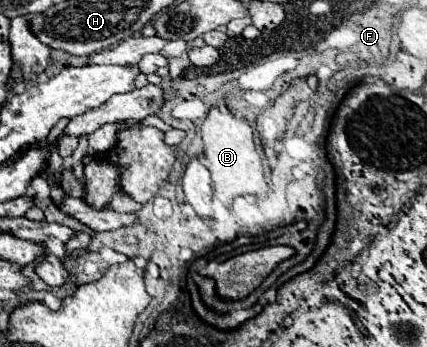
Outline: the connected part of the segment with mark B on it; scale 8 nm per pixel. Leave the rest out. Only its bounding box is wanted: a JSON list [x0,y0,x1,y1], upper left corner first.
[201,107,265,199]

